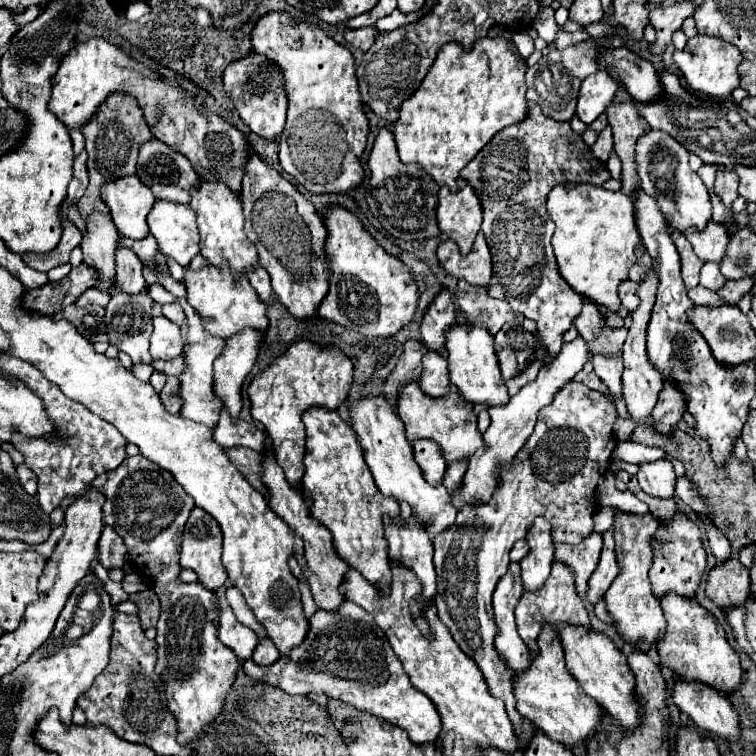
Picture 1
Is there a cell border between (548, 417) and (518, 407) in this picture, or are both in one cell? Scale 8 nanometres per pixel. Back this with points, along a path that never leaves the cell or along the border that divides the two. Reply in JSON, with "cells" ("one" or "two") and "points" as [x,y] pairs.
{"cells":"two","points":[[511,462],[519,453],[519,450],[522,450],[527,438],[531,437],[535,429],[539,410],[551,405],[555,394],[567,382],[571,381]]}

